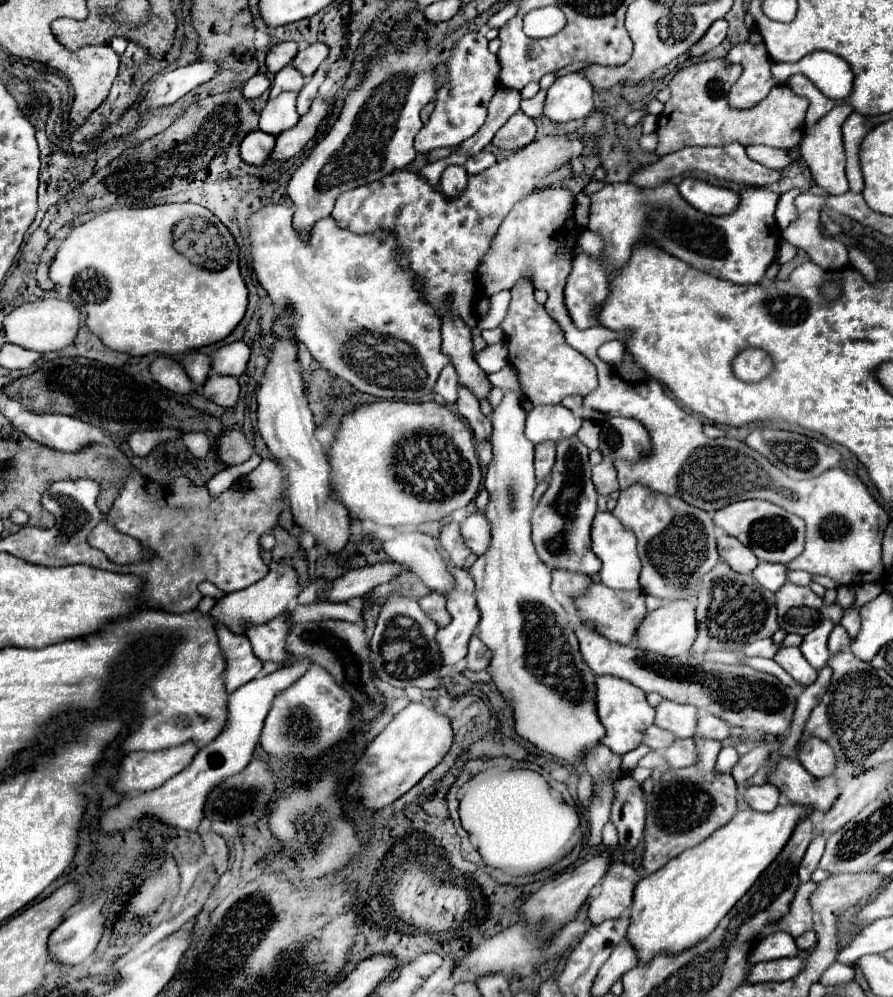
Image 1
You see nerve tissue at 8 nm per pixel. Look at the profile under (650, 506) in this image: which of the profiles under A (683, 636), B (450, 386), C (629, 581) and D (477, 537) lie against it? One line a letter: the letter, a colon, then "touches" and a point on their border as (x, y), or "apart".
A: touches (679, 599)
B: apart
C: touches (636, 546)
D: apart

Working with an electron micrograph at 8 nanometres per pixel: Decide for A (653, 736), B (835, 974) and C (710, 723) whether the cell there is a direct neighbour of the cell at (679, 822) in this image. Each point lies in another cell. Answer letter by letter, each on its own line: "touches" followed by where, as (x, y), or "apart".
A: apart
B: apart
C: touches (708, 739)

